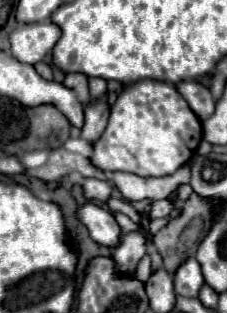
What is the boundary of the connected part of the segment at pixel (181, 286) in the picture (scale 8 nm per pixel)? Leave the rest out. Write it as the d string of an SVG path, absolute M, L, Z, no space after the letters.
M191 258L187 260L187 264L183 264L183 268L179 268L179 272L175 272L173 276L175 280L175 292L181 296L197 296L201 286L205 284L205 278L201 274L201 264Z

